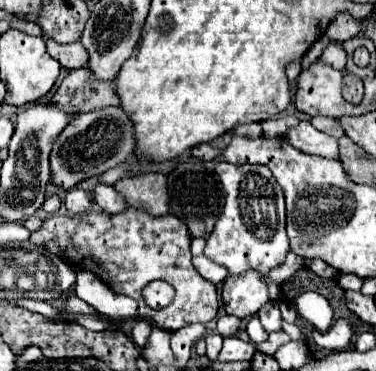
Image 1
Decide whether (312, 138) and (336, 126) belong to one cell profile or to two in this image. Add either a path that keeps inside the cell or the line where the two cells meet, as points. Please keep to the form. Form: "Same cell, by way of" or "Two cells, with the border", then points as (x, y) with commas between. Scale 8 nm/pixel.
Two cells, with the border (310, 121), (318, 131), (326, 132), (338, 140)

